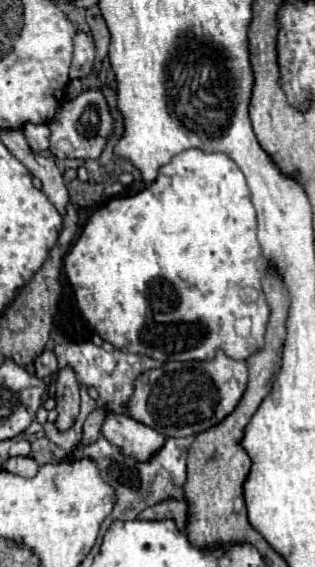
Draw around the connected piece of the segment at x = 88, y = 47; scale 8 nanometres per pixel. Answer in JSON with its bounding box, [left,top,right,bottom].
[74,32,96,78]

